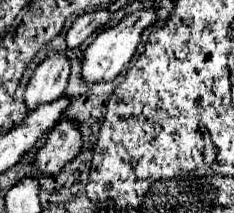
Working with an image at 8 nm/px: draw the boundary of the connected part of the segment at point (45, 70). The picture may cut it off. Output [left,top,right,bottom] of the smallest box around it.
[25,51,71,111]

